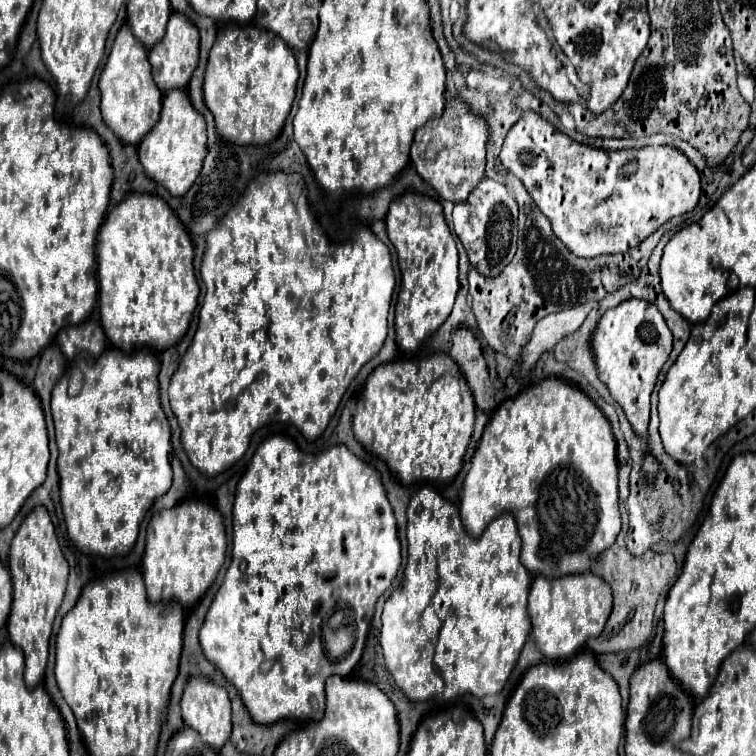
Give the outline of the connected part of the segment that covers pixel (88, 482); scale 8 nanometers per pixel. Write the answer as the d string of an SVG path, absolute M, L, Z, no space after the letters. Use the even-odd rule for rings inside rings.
M116 348L104 350L104 356L96 358L96 360L78 360L74 362L74 368L78 368L84 376L84 386L80 390L78 396L68 396L68 376L60 378L60 384L56 384L56 388L52 390L52 418L54 418L54 426L56 426L56 446L58 446L58 476L60 476L60 502L62 502L62 512L64 512L64 520L66 520L66 528L68 528L68 536L70 540L76 544L78 550L86 552L86 554L96 554L96 556L118 556L118 554L126 554L128 550L132 550L136 538L138 538L138 530L140 530L140 522L146 516L148 508L152 506L152 502L166 494L172 486L172 468L170 468L170 424L166 414L162 412L160 406L160 396L158 396L158 372L160 372L160 360L152 350L140 350L134 356L126 356Z

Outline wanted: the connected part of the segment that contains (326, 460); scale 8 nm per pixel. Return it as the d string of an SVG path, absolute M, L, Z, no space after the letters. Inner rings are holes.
M270 436L266 438L254 452L246 474L242 476L242 480L238 482L236 488L236 502L234 502L234 544L232 544L232 562L230 568L226 572L224 584L220 586L208 614L204 620L204 626L200 630L200 646L204 650L204 656L236 686L236 690L240 692L252 720L260 722L260 724L272 724L276 720L282 718L300 718L300 720L320 720L324 714L324 682L326 678L338 674L342 678L346 678L354 666L358 664L360 656L362 656L362 648L366 642L366 634L368 628L372 624L372 616L374 616L374 606L378 602L378 598L384 594L386 588L390 588L392 580L396 578L398 570L400 570L400 542L398 542L398 532L396 532L396 520L394 520L394 512L392 506L388 502L384 484L382 484L382 476L380 472L372 466L362 462L356 454L352 454L346 446L332 446L330 450L322 452L310 466L310 458L306 458L306 454L302 454L298 450L298 446L294 444L292 438L288 436ZM336 606L346 606L354 612L354 620L356 620L356 630L354 630L354 644L352 650L340 658L340 662L332 662L326 654L324 642L322 642L322 624L324 620L334 612Z

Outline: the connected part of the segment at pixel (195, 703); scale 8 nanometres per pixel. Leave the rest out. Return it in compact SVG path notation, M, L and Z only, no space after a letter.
M194 676L192 680L188 680L188 684L184 688L180 708L182 708L184 724L194 728L206 744L214 746L216 750L220 750L226 744L226 740L230 738L232 724L230 724L230 698L222 686L214 684L206 676Z

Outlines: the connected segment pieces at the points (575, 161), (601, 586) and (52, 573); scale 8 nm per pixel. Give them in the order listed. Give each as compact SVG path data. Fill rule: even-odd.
M524 112L510 128L500 150L500 162L524 184L540 212L550 220L554 234L570 250L632 250L670 218L694 210L700 198L698 170L678 148L648 146L606 152L568 138L536 112Z
M592 572L560 576L556 580L537 575L530 585L528 614L532 616L532 634L538 650L550 660L572 658L588 638L600 636L610 610L612 590L600 576Z
M44 506L32 508L30 514L22 520L8 556L8 568L14 582L14 600L12 600L12 612L8 618L8 634L12 628L12 644L22 648L26 656L26 670L24 670L24 682L28 688L34 688L42 682L46 660L48 660L48 642L52 634L52 622L56 618L56 612L62 604L66 580L68 580L68 562L62 554L62 548L56 540L52 520Z

